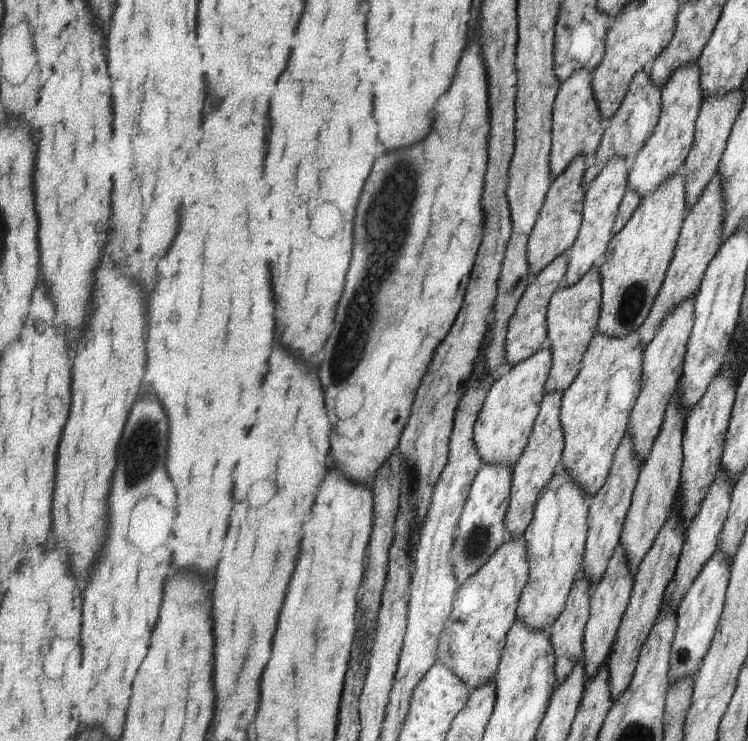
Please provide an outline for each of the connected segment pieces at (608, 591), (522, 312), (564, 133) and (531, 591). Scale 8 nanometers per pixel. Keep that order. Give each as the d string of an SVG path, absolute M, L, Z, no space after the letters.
M617 543L615 550L613 550L613 556L611 556L611 558L609 558L607 561L607 568L605 568L605 572L603 572L601 580L598 580L597 584L592 587L590 591L588 619L585 623L584 631L582 634L581 662L583 663L583 672L585 672L585 680L583 680L583 684L585 684L587 680L591 680L591 678L593 678L593 674L599 670L599 666L603 664L603 661L608 656L610 646L613 644L616 635L616 630L621 615L625 610L631 587L632 578L631 574L629 574L629 568L627 568L627 564L625 564L625 554L623 554L623 550L621 550L621 544Z
M559 255L549 262L539 274L530 278L511 320L508 321L507 336L504 340L504 362L507 362L510 366L519 365L520 362L523 362L529 356L533 356L537 350L546 344L546 308L553 292L563 287L565 270L565 255Z
M581 68L559 85L551 111L550 150L547 160L551 180L557 178L575 157L590 159L596 151L604 120L597 110L597 104L591 94L591 72Z
M558 463L553 476L538 494L532 517L520 536L528 562L527 582L517 605L517 622L543 632L563 610L567 593L580 571L587 532L589 501L569 472Z

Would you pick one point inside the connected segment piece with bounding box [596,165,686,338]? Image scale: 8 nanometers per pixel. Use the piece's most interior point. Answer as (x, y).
(633, 265)

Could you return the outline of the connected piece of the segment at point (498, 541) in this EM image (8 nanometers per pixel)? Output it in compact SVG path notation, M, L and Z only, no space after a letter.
M483 464L475 474L464 502L458 534L451 554L453 570L459 586L475 574L505 540L504 519L507 517L508 503L511 499L511 468L503 464Z

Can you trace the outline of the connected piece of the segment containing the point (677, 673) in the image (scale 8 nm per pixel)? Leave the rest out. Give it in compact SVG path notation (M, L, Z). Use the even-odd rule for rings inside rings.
M715 549L713 556L705 562L705 566L697 573L697 578L693 579L693 584L689 586L687 594L681 598L681 602L679 602L675 611L675 632L673 632L673 640L671 640L669 650L668 686L671 686L677 680L681 680L681 678L692 678L697 672L701 658L705 656L709 648L722 611L729 568L730 564L725 560L725 556Z

